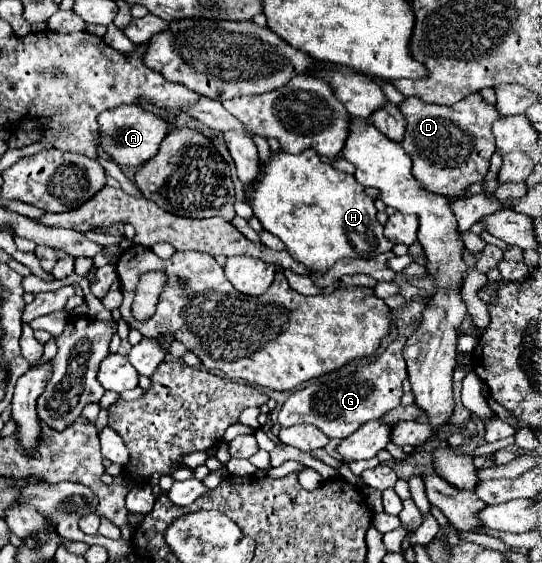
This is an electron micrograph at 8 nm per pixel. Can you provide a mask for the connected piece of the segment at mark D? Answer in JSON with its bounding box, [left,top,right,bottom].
[400,93,502,195]

